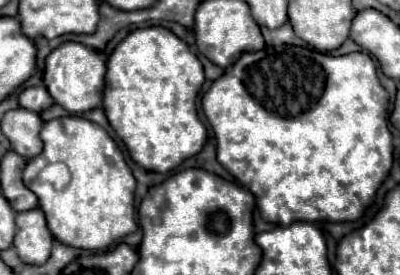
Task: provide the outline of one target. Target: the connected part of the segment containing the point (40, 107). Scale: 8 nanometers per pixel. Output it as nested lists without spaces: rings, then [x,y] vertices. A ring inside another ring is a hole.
[[[37,85],[37,87],[27,87],[19,93],[19,105],[29,109],[29,111],[45,111],[53,105],[53,99],[51,95],[47,93],[47,87],[45,85]]]

